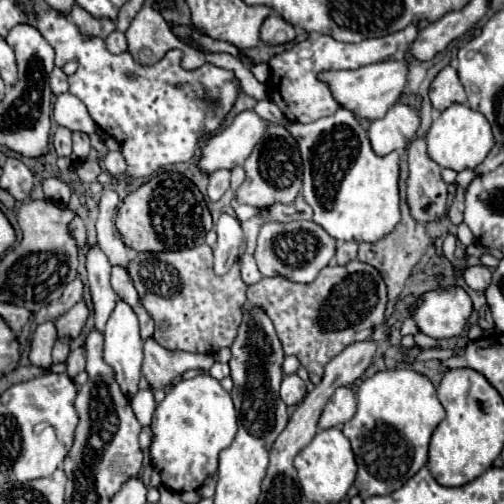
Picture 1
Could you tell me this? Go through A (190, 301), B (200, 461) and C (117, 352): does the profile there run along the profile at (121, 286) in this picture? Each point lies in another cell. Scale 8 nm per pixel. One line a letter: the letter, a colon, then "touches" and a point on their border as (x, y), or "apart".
A: touches (133, 285)
B: apart
C: touches (125, 302)

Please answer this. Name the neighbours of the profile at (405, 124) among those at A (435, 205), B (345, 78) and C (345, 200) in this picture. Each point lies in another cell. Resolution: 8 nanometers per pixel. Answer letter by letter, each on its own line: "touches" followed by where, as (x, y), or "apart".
A: touches (409, 142)
B: touches (386, 111)
C: touches (374, 151)

